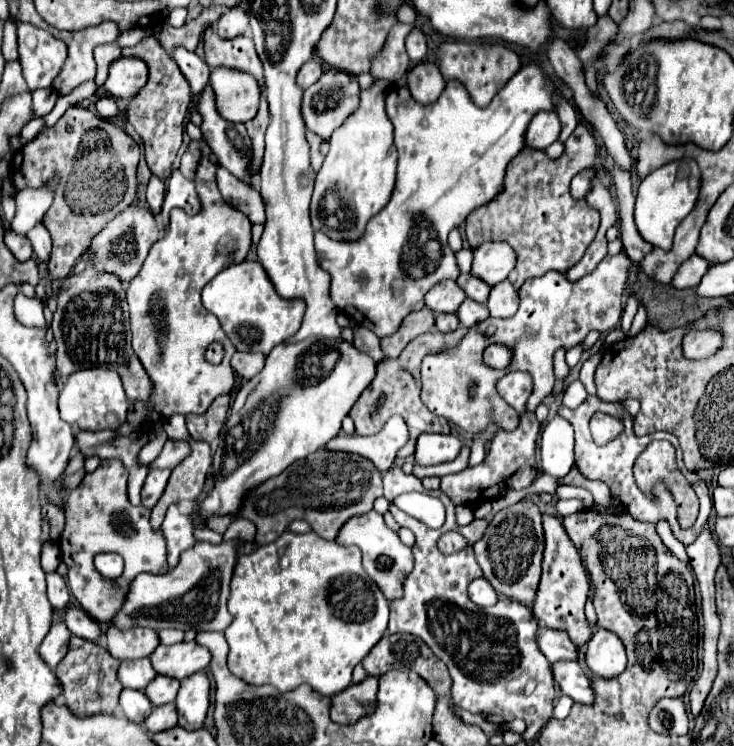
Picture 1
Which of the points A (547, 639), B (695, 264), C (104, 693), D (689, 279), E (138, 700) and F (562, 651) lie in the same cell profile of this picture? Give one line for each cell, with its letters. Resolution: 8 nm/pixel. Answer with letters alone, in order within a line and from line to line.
A F
B D
C
E

